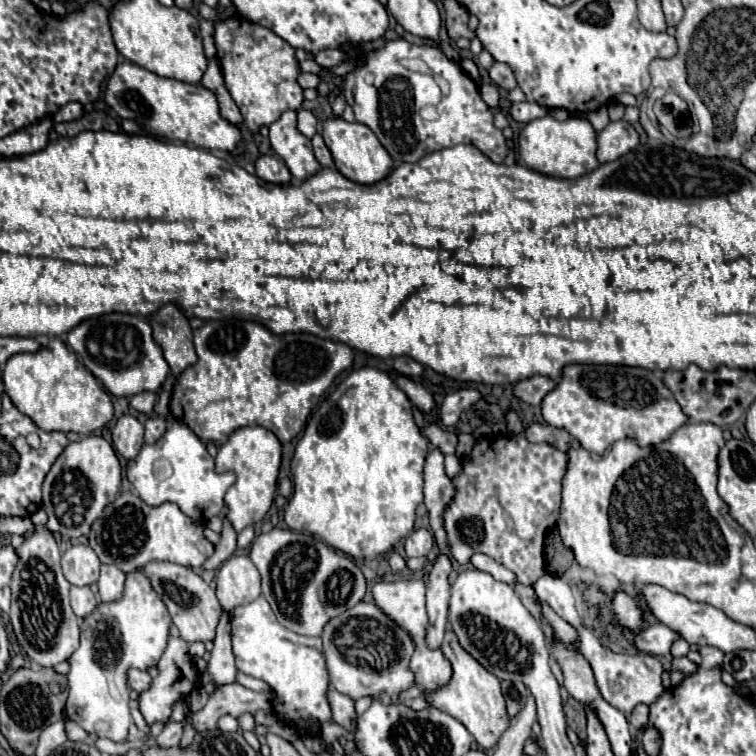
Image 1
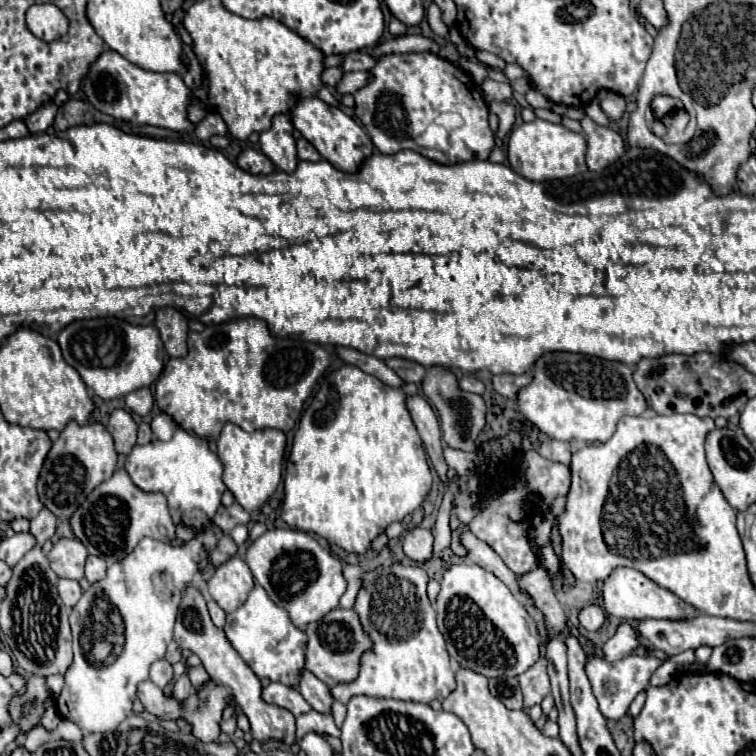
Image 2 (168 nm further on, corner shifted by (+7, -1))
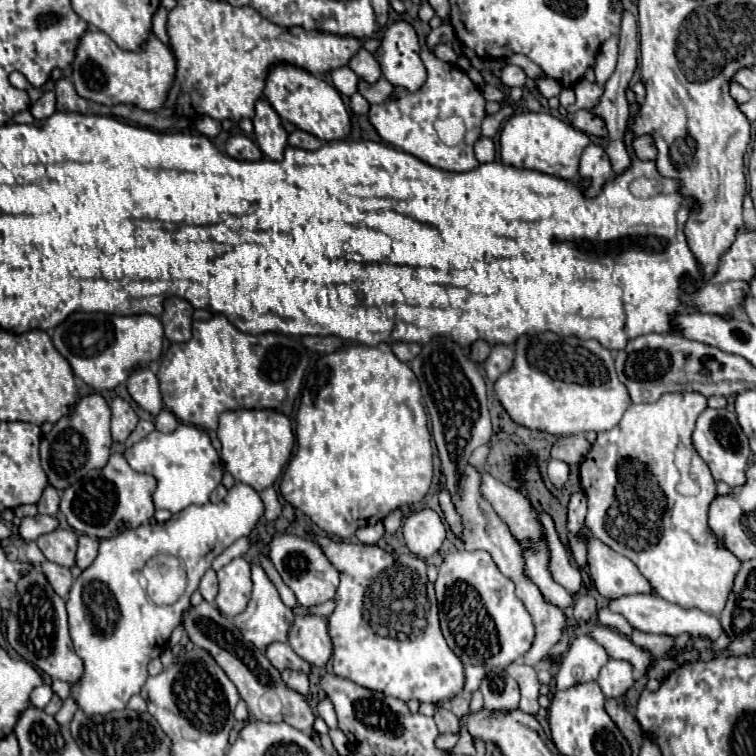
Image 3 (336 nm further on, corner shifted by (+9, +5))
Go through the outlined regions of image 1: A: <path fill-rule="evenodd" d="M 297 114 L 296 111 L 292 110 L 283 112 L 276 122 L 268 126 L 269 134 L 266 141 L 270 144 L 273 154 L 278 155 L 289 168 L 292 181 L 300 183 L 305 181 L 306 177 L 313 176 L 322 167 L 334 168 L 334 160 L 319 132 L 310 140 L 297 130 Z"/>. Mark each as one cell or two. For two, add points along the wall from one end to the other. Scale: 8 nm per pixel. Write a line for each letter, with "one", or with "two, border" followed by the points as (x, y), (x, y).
A: two, border (310, 140), (309, 143), (314, 157), (322, 166)

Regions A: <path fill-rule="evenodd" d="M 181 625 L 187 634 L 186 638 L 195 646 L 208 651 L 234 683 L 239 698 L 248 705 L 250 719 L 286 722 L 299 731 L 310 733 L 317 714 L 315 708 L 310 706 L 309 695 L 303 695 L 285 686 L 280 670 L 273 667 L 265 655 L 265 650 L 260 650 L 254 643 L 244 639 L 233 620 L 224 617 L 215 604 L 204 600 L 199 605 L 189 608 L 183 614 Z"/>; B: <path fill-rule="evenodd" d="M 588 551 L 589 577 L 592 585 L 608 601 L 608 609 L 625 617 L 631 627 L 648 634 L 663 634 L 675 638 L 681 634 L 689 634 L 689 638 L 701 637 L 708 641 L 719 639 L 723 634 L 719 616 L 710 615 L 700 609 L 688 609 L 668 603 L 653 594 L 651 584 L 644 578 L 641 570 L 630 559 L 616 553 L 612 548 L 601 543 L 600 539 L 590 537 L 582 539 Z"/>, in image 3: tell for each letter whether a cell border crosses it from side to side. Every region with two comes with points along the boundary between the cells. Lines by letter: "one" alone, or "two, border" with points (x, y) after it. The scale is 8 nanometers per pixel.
A: one
B: two, border (652, 594), (649, 592), (622, 594), (616, 598), (608, 599)

